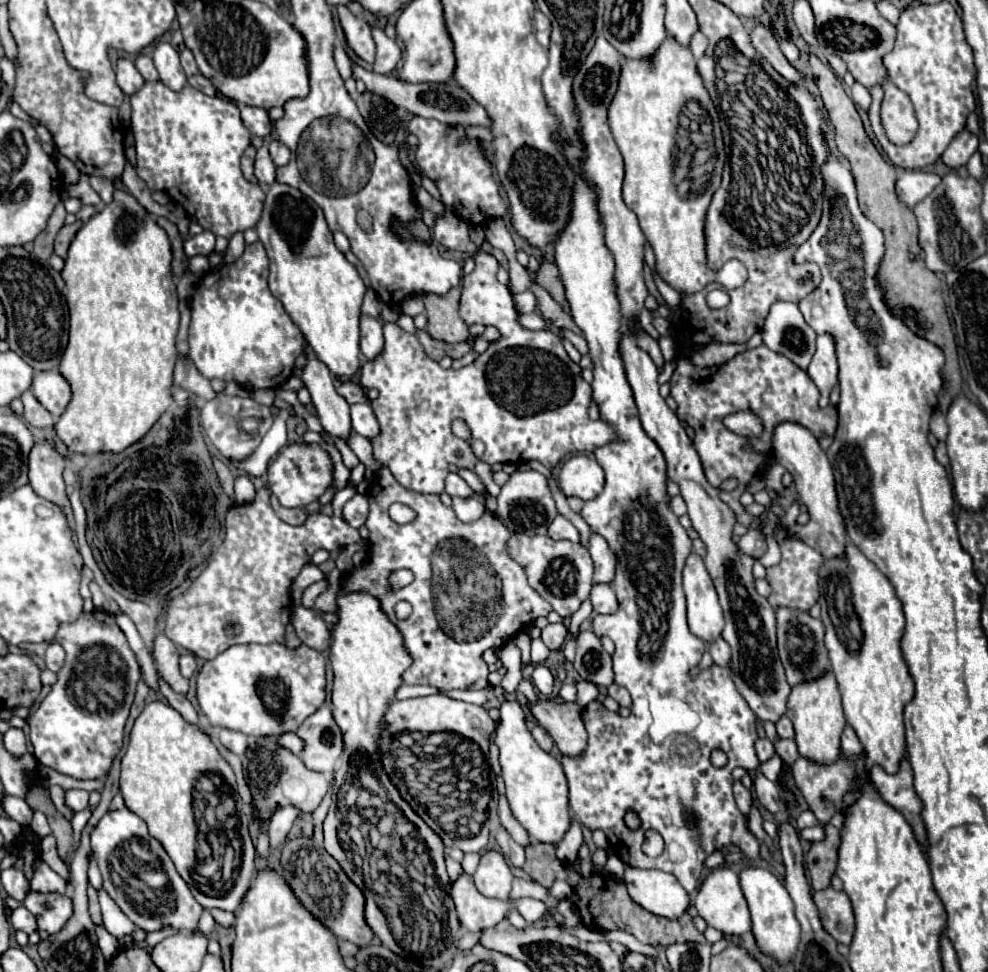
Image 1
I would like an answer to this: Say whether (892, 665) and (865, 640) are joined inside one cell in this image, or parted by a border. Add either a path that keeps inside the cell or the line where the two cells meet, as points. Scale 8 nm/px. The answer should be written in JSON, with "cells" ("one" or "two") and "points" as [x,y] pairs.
{"cells":"one","points":[[870,661]]}

